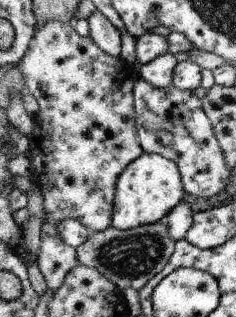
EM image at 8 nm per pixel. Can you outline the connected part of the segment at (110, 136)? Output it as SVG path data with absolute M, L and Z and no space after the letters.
M59 20L36 22L34 29L33 39L18 65L25 80L25 92L34 95L40 107L30 132L30 150L35 150L33 155L30 152L30 180L38 186L43 196L41 253L35 263L47 287L57 291L67 274L80 263L77 250L63 243L53 231L55 226L65 218L79 220L91 231L103 231L112 226L117 180L127 164L144 152L138 141L140 134L135 128L133 106L133 90L139 76L133 64L106 54L90 37L79 36L70 23Z

